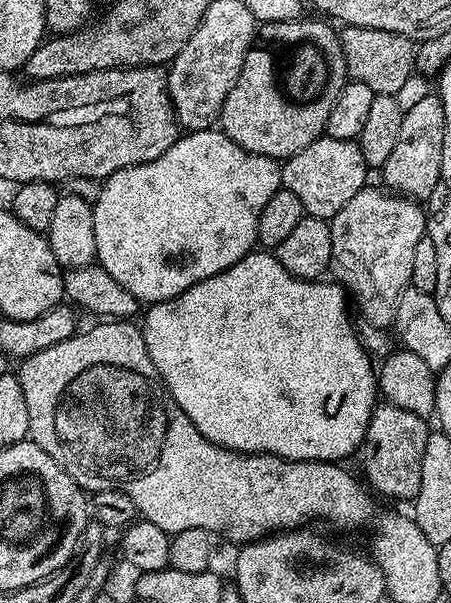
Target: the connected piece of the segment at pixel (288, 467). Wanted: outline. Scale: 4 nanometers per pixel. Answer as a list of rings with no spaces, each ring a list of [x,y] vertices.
[[[99,322],[96,328],[91,328],[88,332],[80,331],[78,334],[70,336],[67,340],[57,342],[57,346],[49,346],[49,350],[41,350],[37,354],[32,356],[22,357],[21,363],[23,364],[17,369],[17,375],[21,382],[21,394],[25,394],[25,410],[29,410],[29,438],[37,446],[41,446],[41,450],[45,450],[45,454],[49,454],[53,458],[53,462],[57,462],[57,466],[61,466],[72,478],[79,483],[80,488],[86,490],[88,493],[94,494],[101,490],[113,490],[114,488],[119,492],[129,494],[129,498],[133,498],[133,506],[136,513],[142,519],[153,522],[153,526],[161,526],[161,530],[165,530],[169,534],[180,532],[181,530],[205,530],[208,533],[221,536],[224,541],[242,546],[245,544],[252,544],[255,540],[261,540],[265,536],[272,535],[276,532],[282,532],[284,530],[290,530],[293,528],[304,527],[308,523],[307,516],[328,516],[333,523],[339,528],[359,528],[371,515],[375,512],[375,504],[371,501],[372,493],[368,491],[366,487],[362,488],[349,473],[343,469],[344,465],[339,462],[332,462],[329,460],[282,460],[279,456],[264,456],[262,454],[248,454],[246,452],[234,452],[228,448],[222,448],[216,444],[211,444],[209,438],[205,438],[201,434],[201,430],[197,430],[197,426],[193,426],[193,422],[189,422],[189,418],[185,414],[185,410],[181,410],[181,406],[177,406],[177,402],[167,392],[167,387],[163,385],[163,380],[157,374],[157,370],[153,366],[153,362],[149,358],[149,350],[145,350],[145,338],[143,337],[142,327],[135,322]]]

